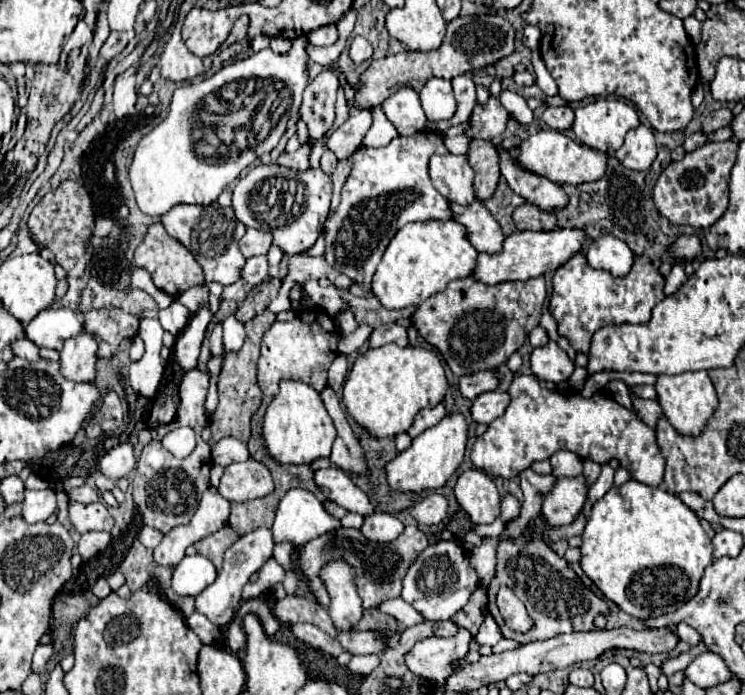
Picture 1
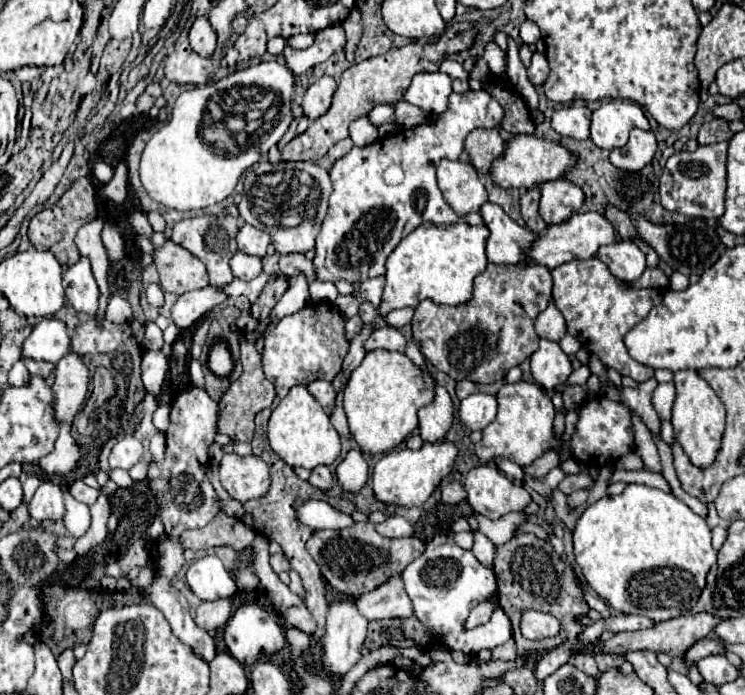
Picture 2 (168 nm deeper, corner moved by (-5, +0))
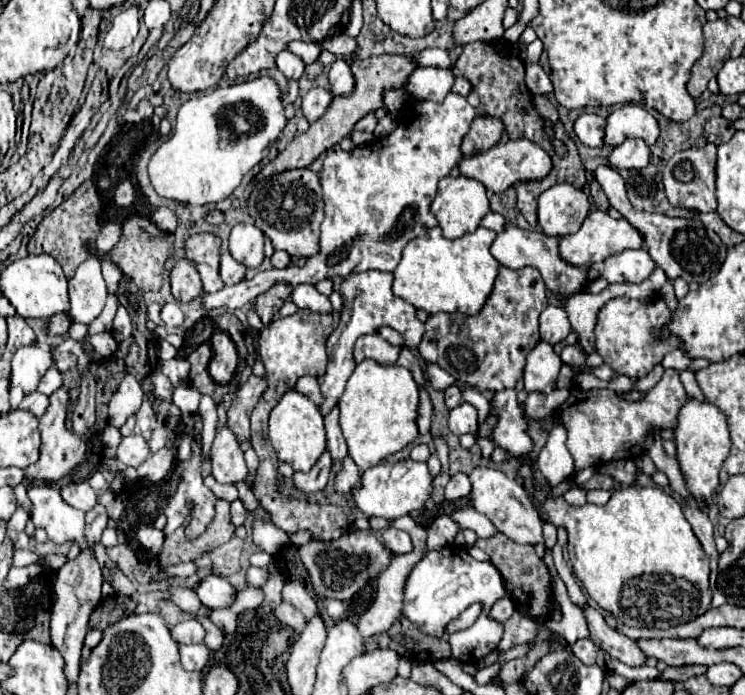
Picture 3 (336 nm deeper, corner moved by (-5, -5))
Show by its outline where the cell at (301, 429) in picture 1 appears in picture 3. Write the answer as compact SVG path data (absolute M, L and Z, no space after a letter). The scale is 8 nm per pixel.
M287 391L281 401L273 407L271 415L269 415L269 429L267 429L267 437L279 457L279 461L289 463L293 467L293 471L303 471L307 473L317 459L321 457L321 453L327 447L325 441L325 427L323 427L323 417L319 413L319 407L309 401L305 395L297 393L297 391Z

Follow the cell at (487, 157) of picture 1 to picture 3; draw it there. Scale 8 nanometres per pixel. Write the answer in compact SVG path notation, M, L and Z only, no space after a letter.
M491 115L475 117L469 133L463 137L463 143L461 143L463 155L491 149L493 145L499 143L501 133L503 133L503 123L499 117L491 117Z

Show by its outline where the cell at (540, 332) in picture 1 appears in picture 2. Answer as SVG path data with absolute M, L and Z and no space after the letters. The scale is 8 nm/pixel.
M549 304L547 310L543 310L537 320L535 320L535 332L541 336L541 338L547 338L547 340L553 340L553 342L559 342L563 336L565 336L565 320L563 320L563 314L555 308L555 304Z

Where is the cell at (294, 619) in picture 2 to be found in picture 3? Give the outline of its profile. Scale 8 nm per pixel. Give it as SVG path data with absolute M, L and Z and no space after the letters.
M281 603L281 605L277 605L275 607L275 617L283 623L283 625L287 625L287 627L291 627L295 633L301 633L303 629L305 629L305 625L307 625L307 621L305 621L305 617L301 615L301 611L297 611L293 605L289 605L289 603Z

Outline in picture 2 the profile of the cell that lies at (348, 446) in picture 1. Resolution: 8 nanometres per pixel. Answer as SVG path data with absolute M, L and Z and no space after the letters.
M315 380L307 388L315 396L315 400L325 408L325 412L331 416L335 410L335 388L333 388L333 384L327 380Z

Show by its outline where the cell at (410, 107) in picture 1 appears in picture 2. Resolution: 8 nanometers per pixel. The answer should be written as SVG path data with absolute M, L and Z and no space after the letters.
M393 104L375 106L367 116L375 126L381 126L381 124L387 124L387 122L395 122L395 106Z

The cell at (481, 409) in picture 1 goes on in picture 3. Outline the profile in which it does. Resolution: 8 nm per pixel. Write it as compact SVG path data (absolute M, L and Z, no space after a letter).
M461 403L459 407L449 411L449 431L453 435L475 433L477 431L477 409L469 403Z

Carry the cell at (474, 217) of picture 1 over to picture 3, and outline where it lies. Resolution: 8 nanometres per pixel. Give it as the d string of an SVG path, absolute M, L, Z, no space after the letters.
M507 225L503 233L497 235L495 243L491 245L491 253L493 257L509 267L509 269L521 269L521 267L537 267L547 289L551 289L555 295L563 295L563 297L571 297L575 293L581 291L581 287L587 281L587 269L577 267L577 265L567 265L567 261L563 261L563 257L559 257L559 241L561 237L549 237L545 235L541 229L533 229L533 231L525 231L513 225Z

